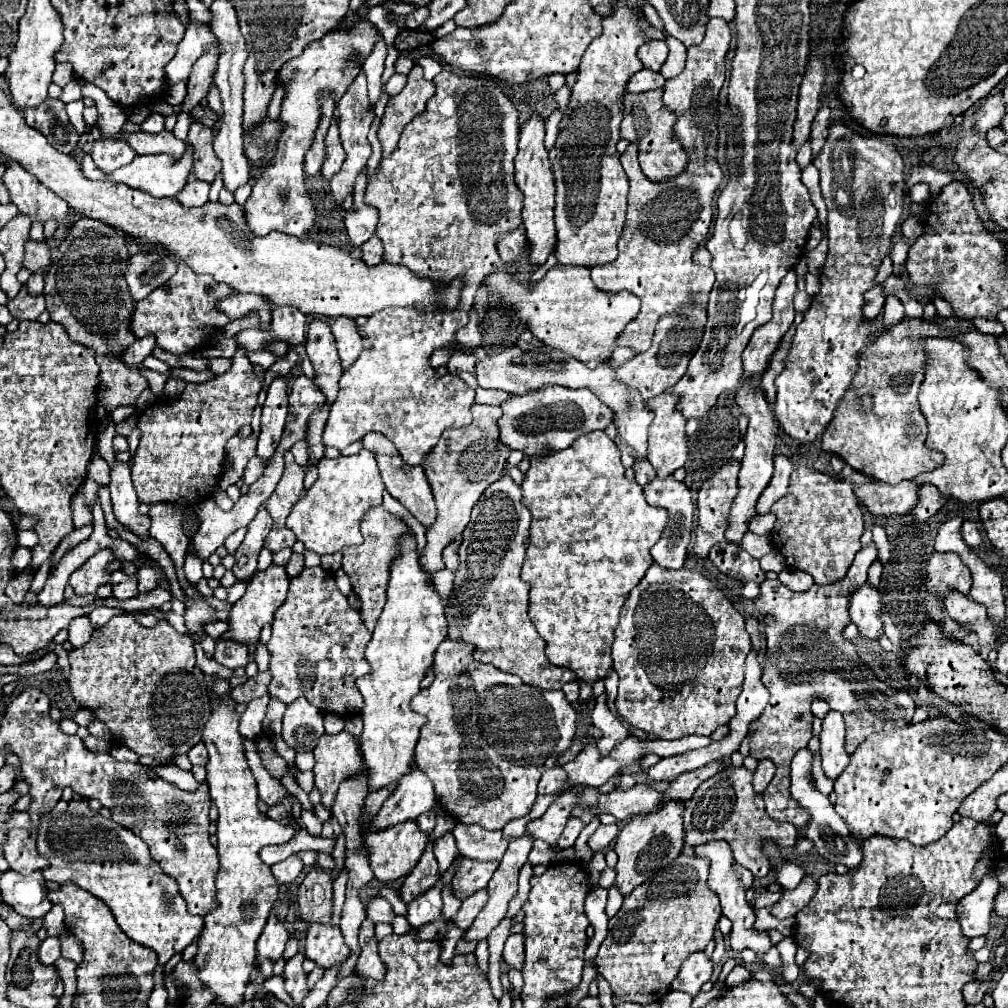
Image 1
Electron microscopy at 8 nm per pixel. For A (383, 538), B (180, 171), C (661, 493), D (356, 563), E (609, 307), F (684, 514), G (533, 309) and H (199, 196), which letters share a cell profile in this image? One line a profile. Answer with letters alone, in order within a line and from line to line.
A D
B
C F
E G
H

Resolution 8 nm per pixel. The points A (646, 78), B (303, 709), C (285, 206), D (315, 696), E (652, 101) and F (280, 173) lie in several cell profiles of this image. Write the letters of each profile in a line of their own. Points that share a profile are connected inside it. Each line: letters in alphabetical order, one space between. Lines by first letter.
A
B
C F
D
E

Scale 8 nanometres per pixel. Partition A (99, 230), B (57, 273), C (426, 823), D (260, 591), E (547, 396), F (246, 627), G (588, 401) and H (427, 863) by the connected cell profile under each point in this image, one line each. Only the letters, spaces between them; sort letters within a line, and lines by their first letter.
A B
C
D F
E G
H

